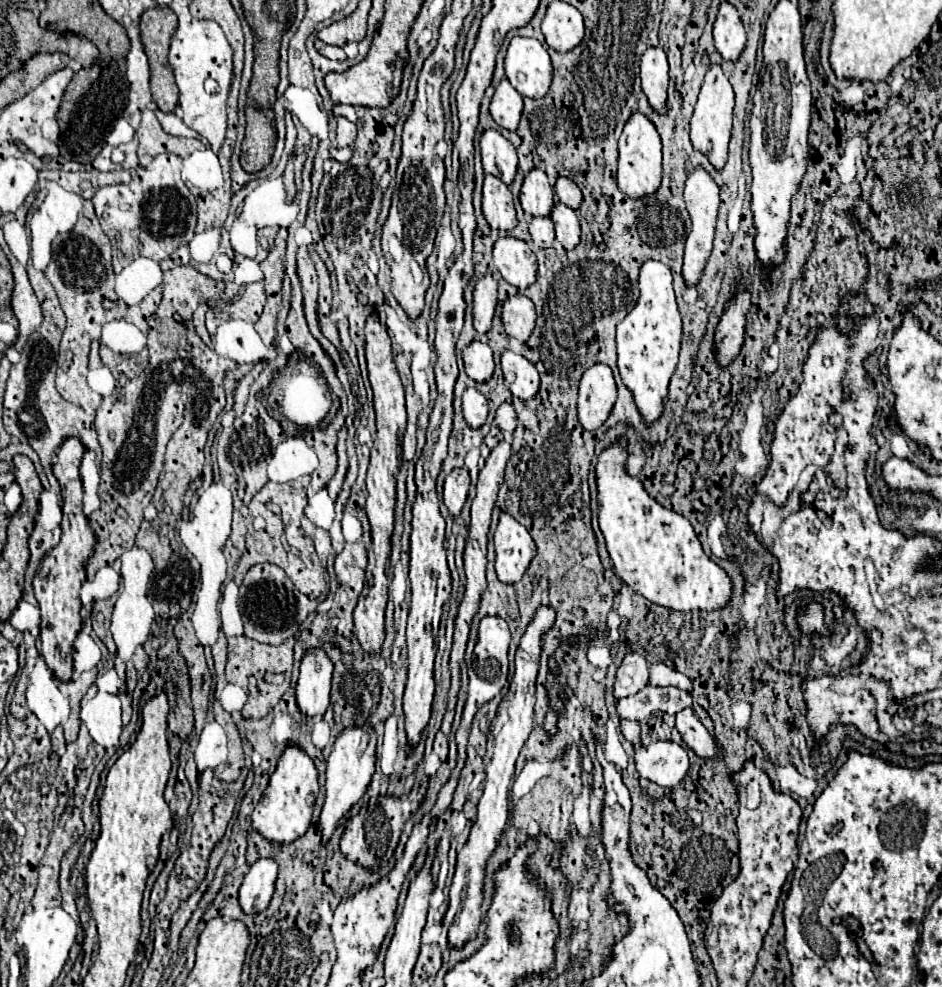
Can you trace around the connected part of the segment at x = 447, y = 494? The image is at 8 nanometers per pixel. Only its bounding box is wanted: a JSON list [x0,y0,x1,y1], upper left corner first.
[444,468,470,516]

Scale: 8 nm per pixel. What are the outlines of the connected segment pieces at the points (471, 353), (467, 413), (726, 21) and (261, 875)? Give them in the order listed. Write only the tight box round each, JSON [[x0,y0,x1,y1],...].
[[464,342,494,382],[462,388,488,428],[714,2,746,60],[238,860,278,914]]

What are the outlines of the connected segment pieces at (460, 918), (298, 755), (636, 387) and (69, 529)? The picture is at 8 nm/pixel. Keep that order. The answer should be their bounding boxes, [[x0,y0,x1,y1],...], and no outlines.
[[444,604,556,946],[252,746,318,844],[616,260,682,426],[34,438,96,682]]

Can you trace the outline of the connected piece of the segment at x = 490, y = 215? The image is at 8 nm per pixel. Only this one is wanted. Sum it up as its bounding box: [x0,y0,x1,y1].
[482,174,518,232]

